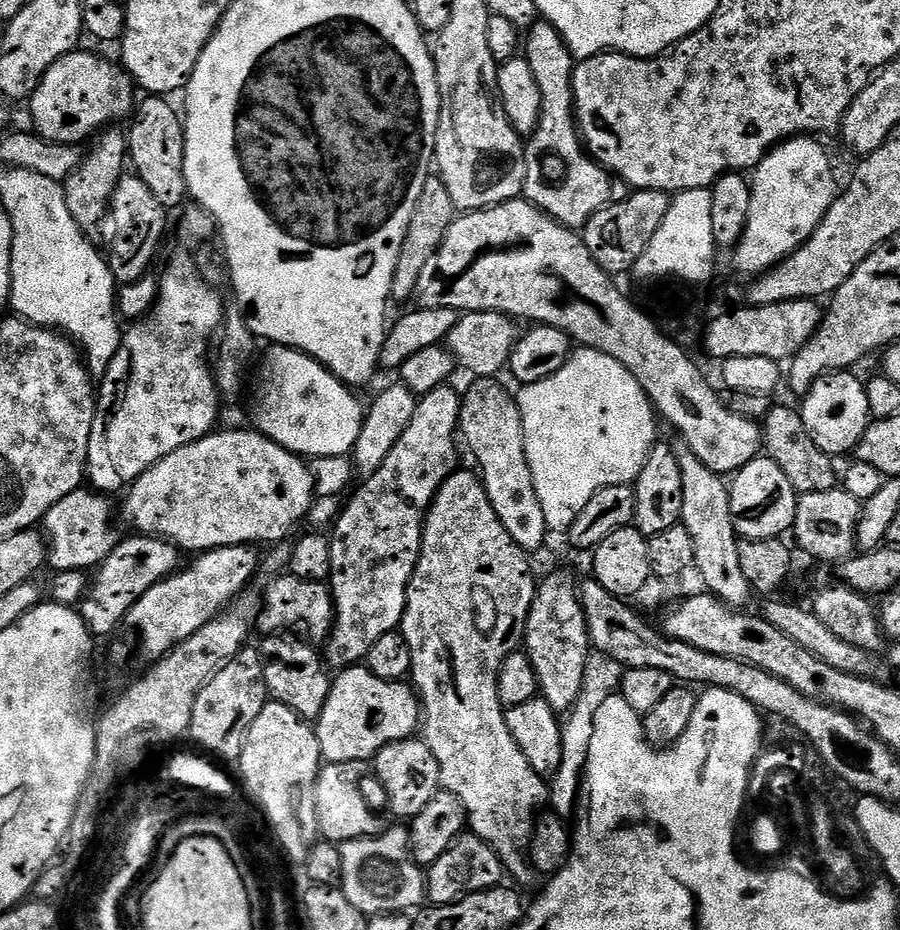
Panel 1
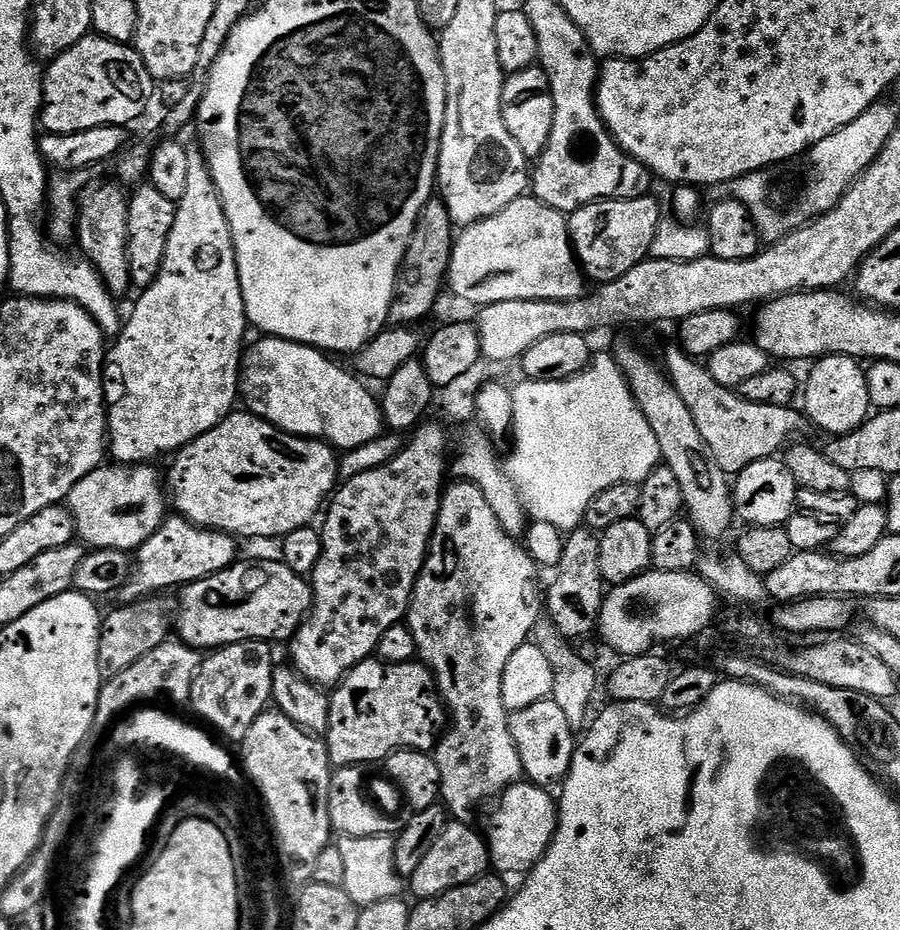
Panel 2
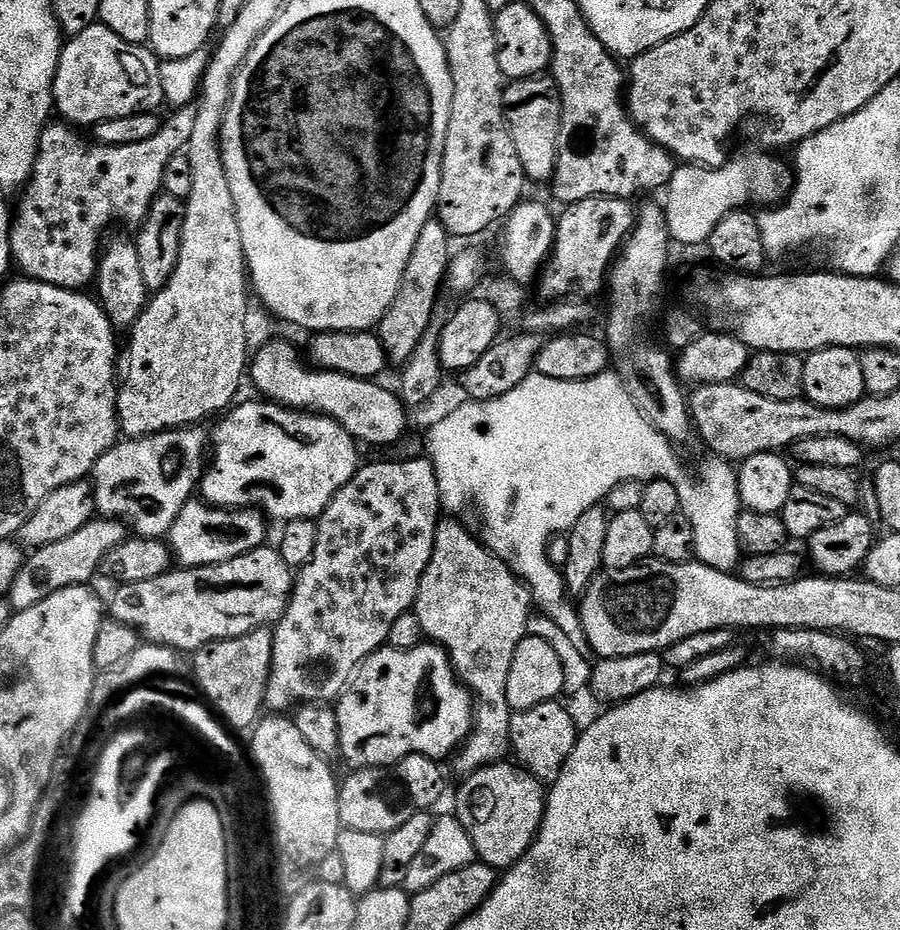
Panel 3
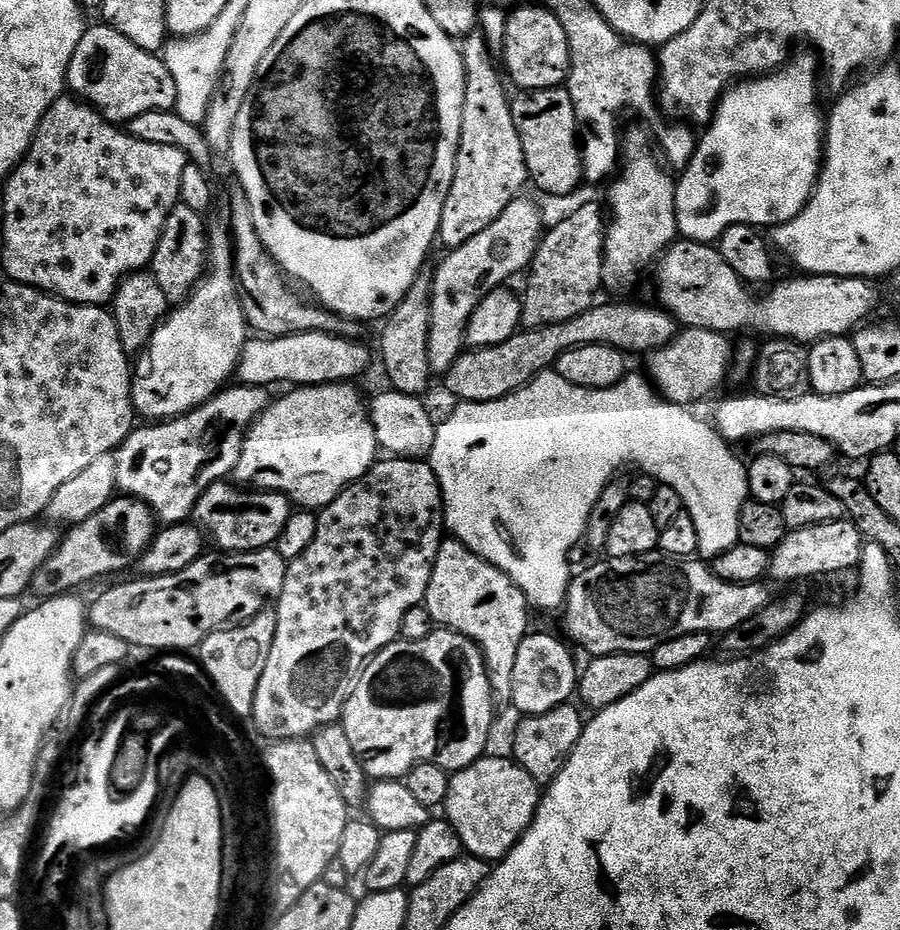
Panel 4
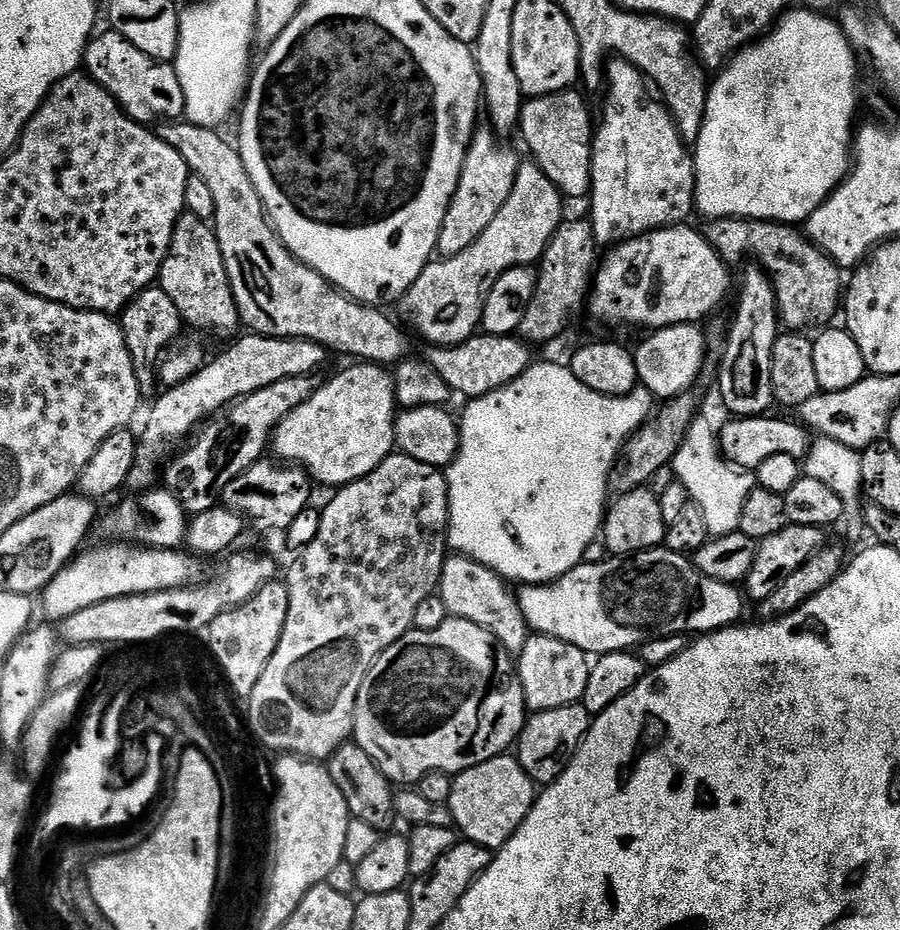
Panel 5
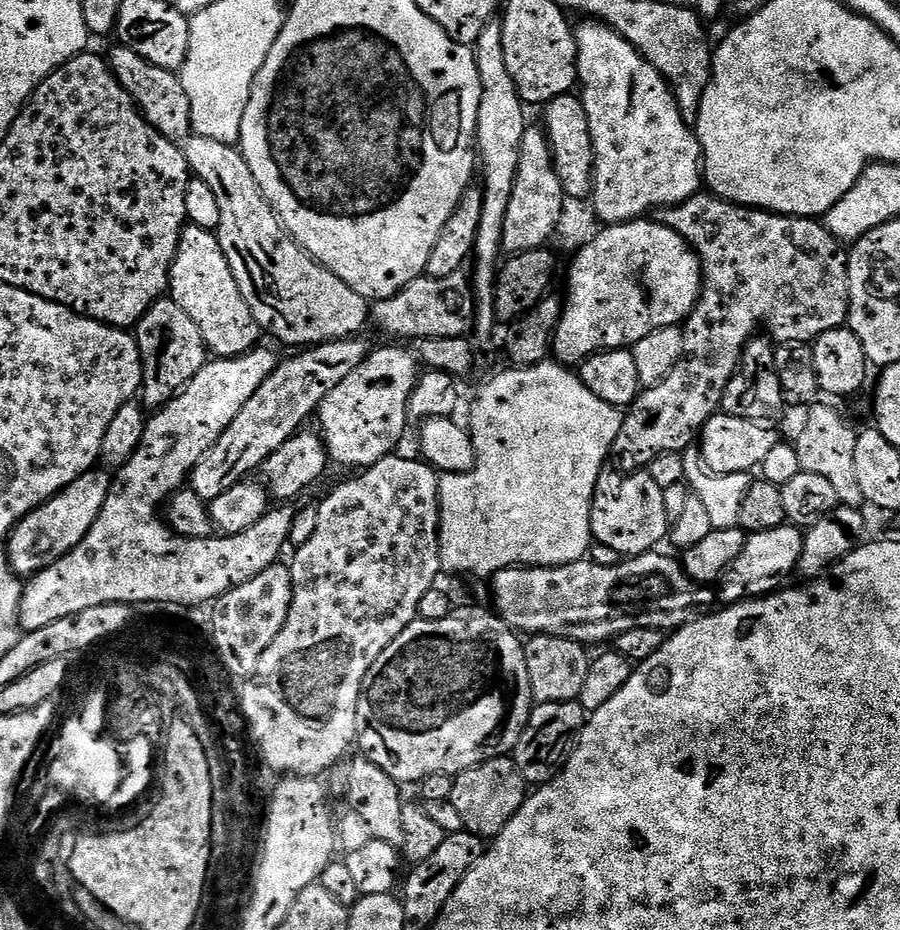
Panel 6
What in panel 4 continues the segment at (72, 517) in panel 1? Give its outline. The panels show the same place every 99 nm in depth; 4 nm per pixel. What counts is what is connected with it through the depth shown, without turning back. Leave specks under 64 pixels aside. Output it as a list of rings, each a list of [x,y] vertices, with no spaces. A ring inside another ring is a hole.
[[[233,386],[225,387],[223,390],[216,393],[212,399],[207,400],[200,408],[195,408],[193,412],[189,412],[187,416],[178,416],[175,420],[165,420],[163,422],[153,423],[151,426],[144,426],[148,428],[140,428],[141,426],[133,427],[132,433],[128,435],[120,447],[116,449],[114,455],[116,457],[116,465],[118,466],[118,482],[117,489],[125,496],[131,496],[133,500],[140,500],[143,504],[147,504],[152,509],[157,521],[161,525],[167,526],[169,524],[183,524],[191,517],[192,512],[196,508],[198,498],[202,498],[202,494],[210,486],[221,483],[225,478],[231,477],[236,469],[236,463],[240,457],[240,448],[244,444],[244,438],[252,423],[261,416],[265,410],[268,409],[270,403],[269,389],[264,386]]]

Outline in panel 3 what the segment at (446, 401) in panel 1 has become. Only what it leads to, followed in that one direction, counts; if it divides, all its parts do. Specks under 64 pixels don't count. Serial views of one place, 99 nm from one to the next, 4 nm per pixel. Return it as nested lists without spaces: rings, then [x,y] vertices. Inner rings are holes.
[[[431,459],[408,460],[405,464],[368,464],[356,471],[354,478],[338,490],[338,494],[332,497],[330,506],[318,518],[318,546],[314,546],[314,558],[306,562],[306,566],[295,573],[292,585],[292,597],[288,603],[286,614],[274,625],[274,658],[272,659],[272,673],[268,679],[265,705],[273,708],[273,713],[284,714],[302,704],[323,704],[325,702],[339,701],[344,695],[349,684],[352,683],[359,667],[368,659],[371,652],[377,652],[385,647],[390,634],[390,626],[402,618],[402,614],[413,611],[416,603],[416,595],[422,582],[422,574],[426,574],[426,566],[432,557],[434,550],[434,538],[436,527],[442,519],[442,505],[440,503],[440,491],[438,490],[438,478]]]

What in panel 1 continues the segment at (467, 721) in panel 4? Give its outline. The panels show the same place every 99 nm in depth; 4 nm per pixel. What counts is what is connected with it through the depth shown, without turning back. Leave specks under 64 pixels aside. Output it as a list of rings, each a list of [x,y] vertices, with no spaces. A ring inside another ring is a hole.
[[[367,666],[345,668],[333,679],[332,689],[326,698],[326,706],[319,720],[315,721],[316,737],[320,743],[321,757],[330,764],[345,764],[362,760],[371,761],[390,742],[406,740],[417,735],[422,724],[422,705],[411,683],[399,680],[383,680]]]

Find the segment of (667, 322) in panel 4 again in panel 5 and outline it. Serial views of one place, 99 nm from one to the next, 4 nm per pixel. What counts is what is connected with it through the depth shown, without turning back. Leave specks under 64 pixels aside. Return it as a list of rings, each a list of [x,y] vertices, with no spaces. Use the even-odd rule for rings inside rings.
[[[477,334],[466,342],[452,348],[432,346],[427,349],[426,359],[430,367],[446,382],[453,393],[463,398],[485,396],[518,378],[534,363],[533,349],[525,341],[511,336],[490,336]]]

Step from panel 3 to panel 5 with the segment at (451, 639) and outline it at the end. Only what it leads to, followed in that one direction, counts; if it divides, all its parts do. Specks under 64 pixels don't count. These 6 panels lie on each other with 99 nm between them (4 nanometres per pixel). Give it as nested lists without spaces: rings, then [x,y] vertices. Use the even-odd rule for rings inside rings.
[[[452,554],[442,566],[438,595],[442,602],[446,602],[449,617],[482,626],[503,651],[505,648],[512,654],[519,654],[522,646],[526,646],[530,629],[520,610],[517,595],[508,588],[511,588],[509,581],[494,570],[482,566],[470,556]]]

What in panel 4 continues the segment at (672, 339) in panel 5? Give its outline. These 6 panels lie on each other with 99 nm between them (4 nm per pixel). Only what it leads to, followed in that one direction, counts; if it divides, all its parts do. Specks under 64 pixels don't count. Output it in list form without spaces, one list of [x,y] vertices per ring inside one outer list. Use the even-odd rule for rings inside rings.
[[[684,328],[677,331],[676,337],[664,348],[651,353],[647,375],[657,392],[671,404],[696,406],[699,400],[704,400],[724,379],[729,379],[732,363],[733,345],[728,345],[729,337],[722,332],[711,332],[701,328]]]

